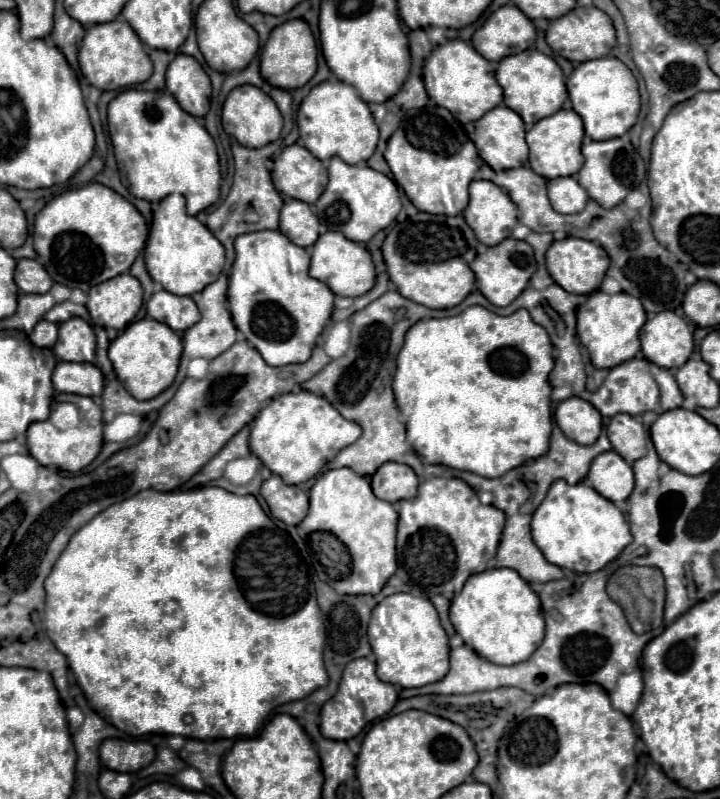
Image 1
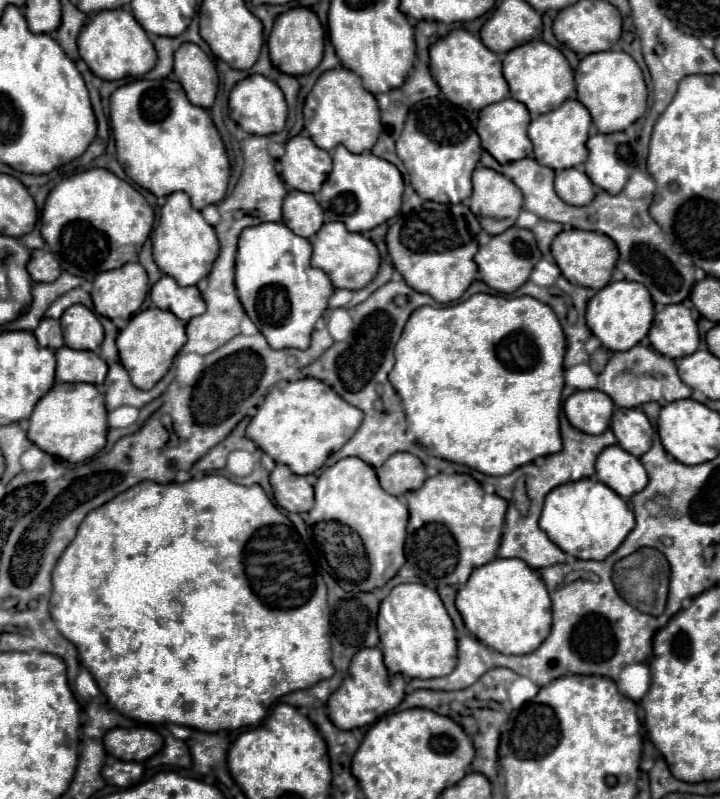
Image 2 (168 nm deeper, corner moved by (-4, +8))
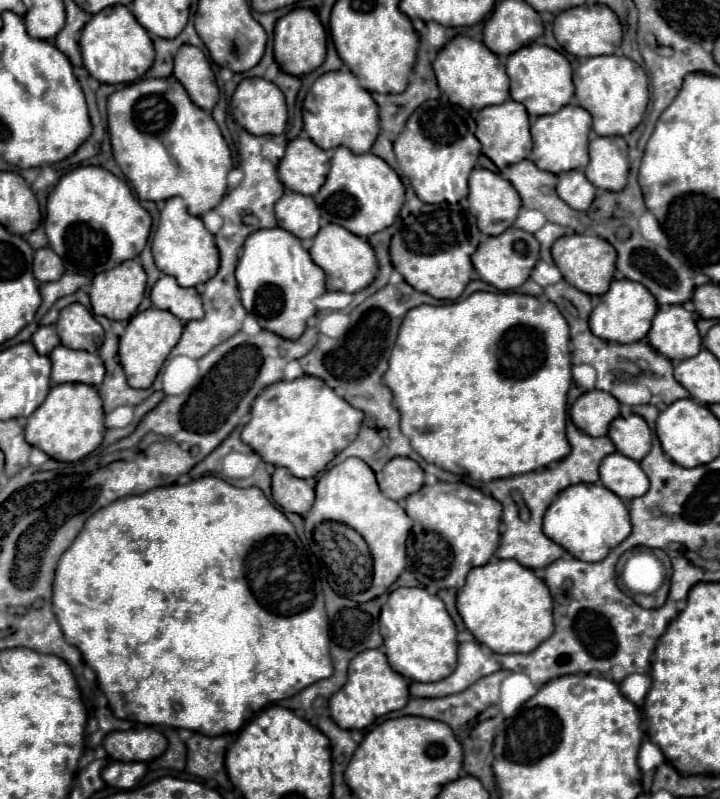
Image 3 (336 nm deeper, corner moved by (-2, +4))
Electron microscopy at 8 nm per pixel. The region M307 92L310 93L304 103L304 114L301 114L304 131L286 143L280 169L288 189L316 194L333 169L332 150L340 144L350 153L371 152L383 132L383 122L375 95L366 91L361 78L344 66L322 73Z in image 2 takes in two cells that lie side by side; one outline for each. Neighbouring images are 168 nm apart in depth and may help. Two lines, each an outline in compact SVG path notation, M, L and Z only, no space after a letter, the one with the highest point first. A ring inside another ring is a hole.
M339 66L337 69L326 71L318 77L315 85L308 89L308 97L304 103L304 132L320 149L332 153L337 145L344 145L350 153L360 154L371 152L383 132L380 109L375 95L364 89L361 78Z
M302 131L286 143L286 153L280 159L282 180L288 189L316 194L333 169L332 153L320 149Z

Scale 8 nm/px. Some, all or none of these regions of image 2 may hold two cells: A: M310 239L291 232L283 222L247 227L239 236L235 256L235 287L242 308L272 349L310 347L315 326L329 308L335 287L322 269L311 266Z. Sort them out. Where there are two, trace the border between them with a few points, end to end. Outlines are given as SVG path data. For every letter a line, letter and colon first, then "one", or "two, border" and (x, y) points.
A: one

